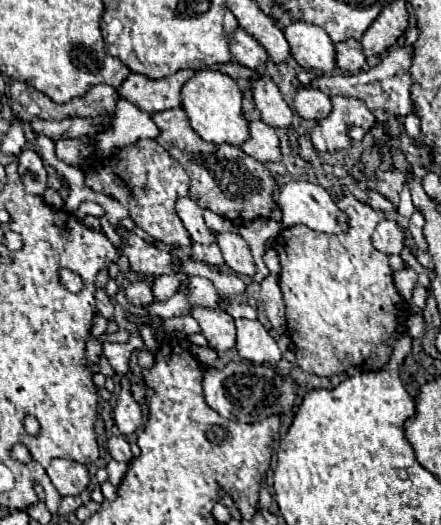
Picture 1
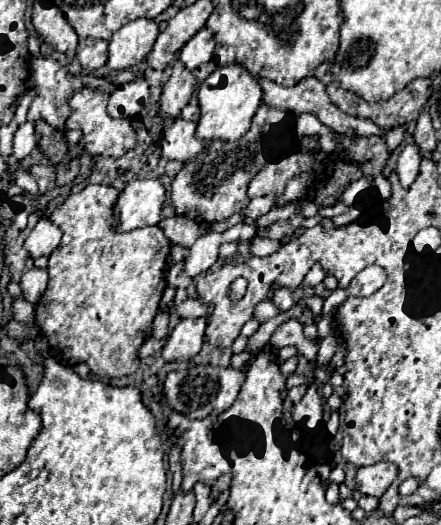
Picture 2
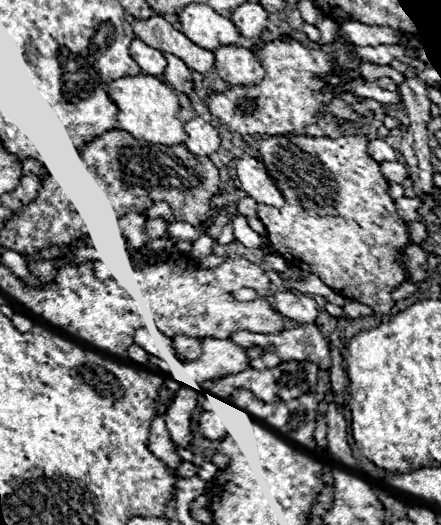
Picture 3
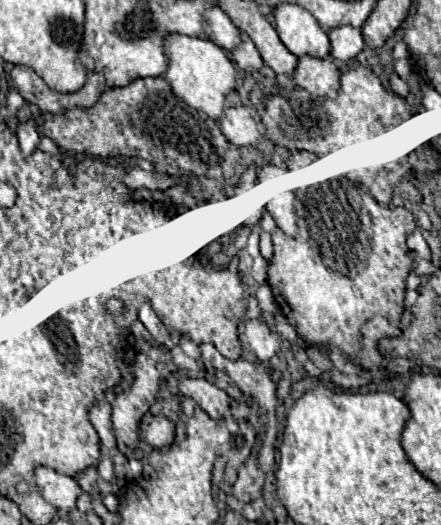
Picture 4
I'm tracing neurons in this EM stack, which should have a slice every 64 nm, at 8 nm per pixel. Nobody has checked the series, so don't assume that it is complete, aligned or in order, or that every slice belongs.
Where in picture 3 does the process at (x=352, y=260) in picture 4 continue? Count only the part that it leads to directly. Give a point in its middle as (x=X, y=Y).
(x=341, y=229)

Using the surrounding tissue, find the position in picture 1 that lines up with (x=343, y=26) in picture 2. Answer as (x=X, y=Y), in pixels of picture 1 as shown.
(x=97, y=26)

